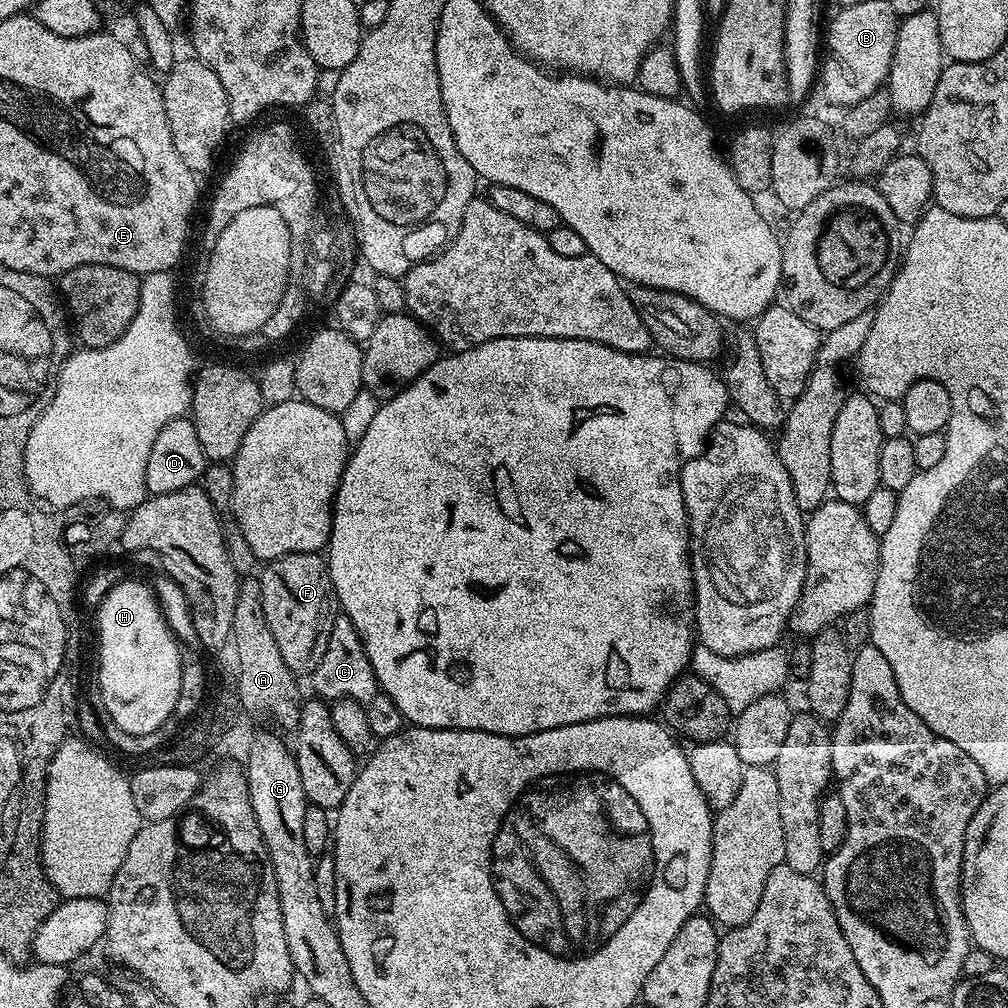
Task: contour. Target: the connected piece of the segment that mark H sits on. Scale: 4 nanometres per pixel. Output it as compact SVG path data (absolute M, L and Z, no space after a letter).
M118 582L113 583L105 591L105 600L102 601L104 606L104 612L100 615L100 632L104 636L104 696L106 697L106 707L112 708L112 717L114 722L119 722L122 725L122 730L126 734L134 736L144 736L158 730L163 723L166 723L168 719L173 717L175 710L175 703L178 702L179 694L176 692L177 686L177 674L176 672L180 668L180 657L176 655L176 648L172 648L172 640L168 636L168 624L166 621L160 624L160 617L162 613L156 614L156 606L158 601L154 604L152 602L156 599L156 596L148 596L148 592L144 592L144 588L136 588L136 584L119 584Z

